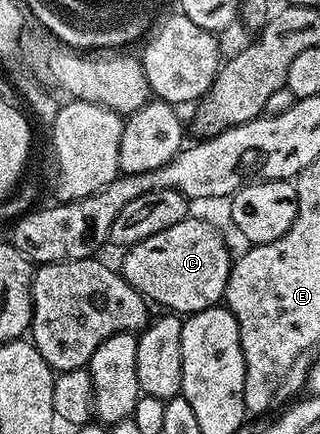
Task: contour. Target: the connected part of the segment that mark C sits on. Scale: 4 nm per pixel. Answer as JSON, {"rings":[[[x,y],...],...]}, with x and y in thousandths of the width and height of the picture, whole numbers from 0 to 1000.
{"rings":[[[591,495],[575,507],[544,514],[544,523],[519,523],[519,532],[494,532],[494,541],[469,541],[469,551],[444,551],[444,560],[403,565],[384,576],[388,594],[369,608],[375,636],[434,671],[453,694],[478,705],[503,703],[503,714],[534,717],[550,726],[597,726],[634,712],[666,712],[691,700],[706,671],[706,652],[719,643],[728,585],[713,585],[713,565],[700,546],[650,509]]]}

